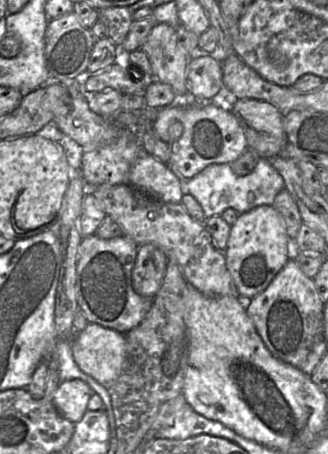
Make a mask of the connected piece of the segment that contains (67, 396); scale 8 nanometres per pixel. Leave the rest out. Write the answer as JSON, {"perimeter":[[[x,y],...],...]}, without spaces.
{"perimeter":[[[67,380],[60,382],[54,393],[53,402],[60,414],[75,424],[83,418],[93,393],[84,381]]]}

